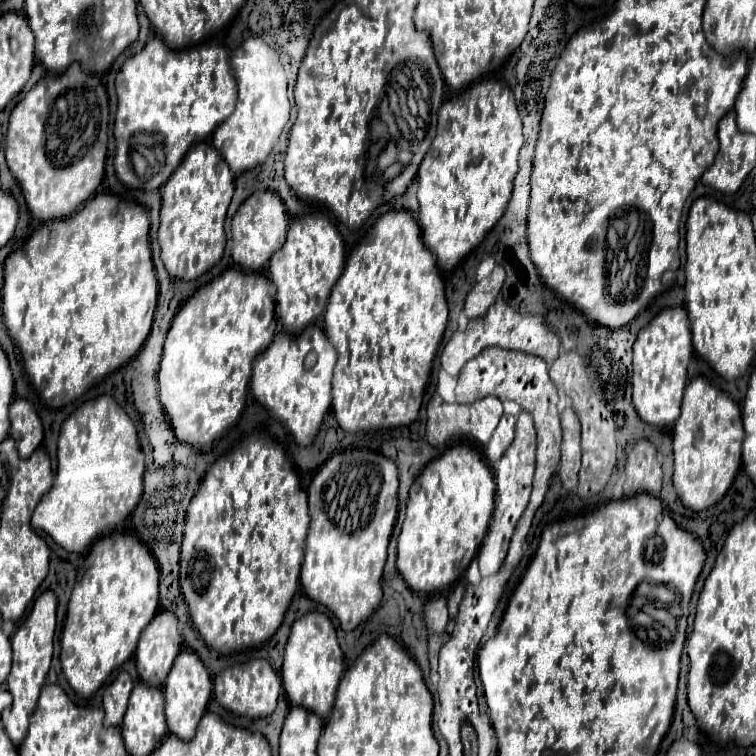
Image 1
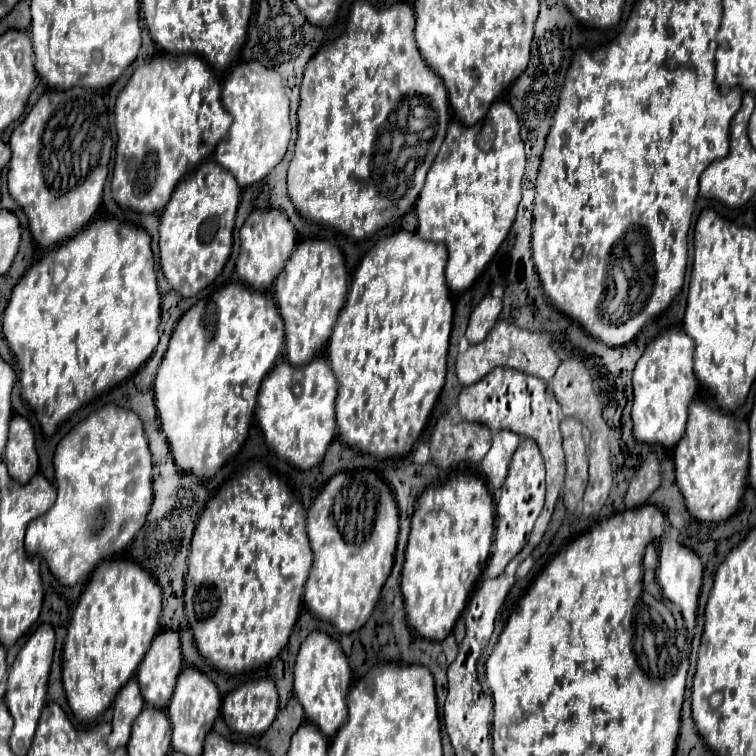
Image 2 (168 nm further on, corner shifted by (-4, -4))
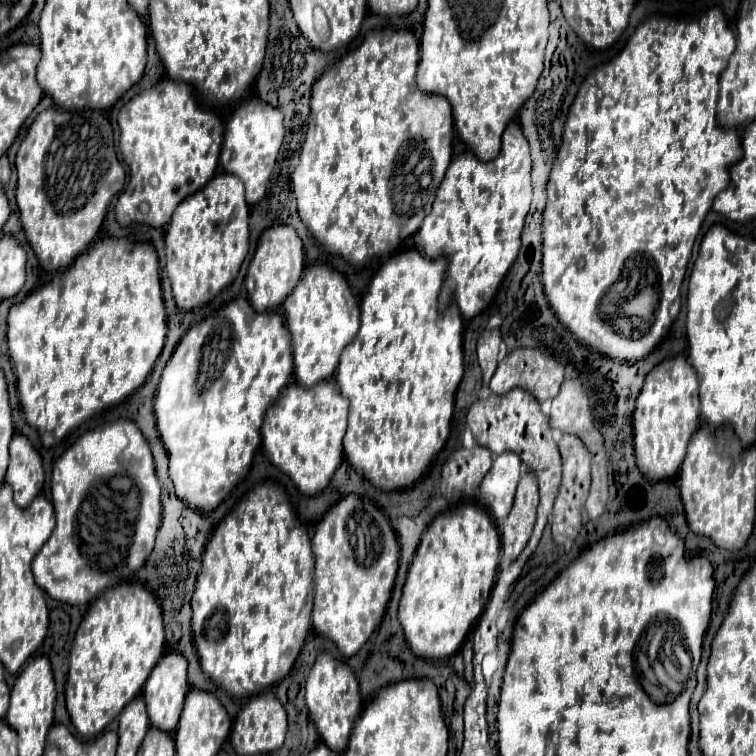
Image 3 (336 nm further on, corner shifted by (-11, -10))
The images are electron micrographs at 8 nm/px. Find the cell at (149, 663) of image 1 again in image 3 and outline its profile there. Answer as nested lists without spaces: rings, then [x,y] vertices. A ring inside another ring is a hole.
[[[165,654],[157,666],[153,668],[151,676],[145,682],[143,688],[143,698],[147,704],[147,714],[151,720],[151,726],[157,730],[163,730],[167,734],[173,734],[177,724],[179,724],[179,716],[183,710],[183,702],[185,696],[189,692],[189,682],[187,682],[187,660],[179,658],[179,654]]]

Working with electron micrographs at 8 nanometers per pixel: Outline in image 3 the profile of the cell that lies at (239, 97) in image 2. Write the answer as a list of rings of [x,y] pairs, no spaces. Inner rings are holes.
[[[253,96],[253,98],[247,98],[245,102],[241,102],[233,110],[231,120],[227,122],[227,128],[225,128],[225,142],[223,142],[219,160],[221,160],[221,166],[225,172],[235,174],[243,180],[247,204],[253,206],[265,196],[267,182],[273,172],[283,138],[285,138],[283,114],[277,108],[267,106],[265,102],[259,102],[259,98]]]

